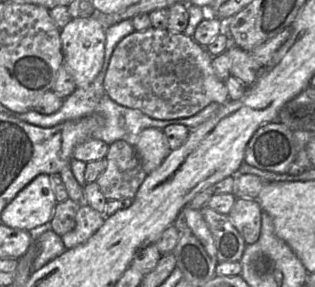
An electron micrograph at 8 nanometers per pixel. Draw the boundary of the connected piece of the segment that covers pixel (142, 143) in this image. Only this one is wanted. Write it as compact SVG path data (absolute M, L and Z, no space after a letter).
M154 127L140 132L135 149L147 174L158 168L171 152L163 130Z

